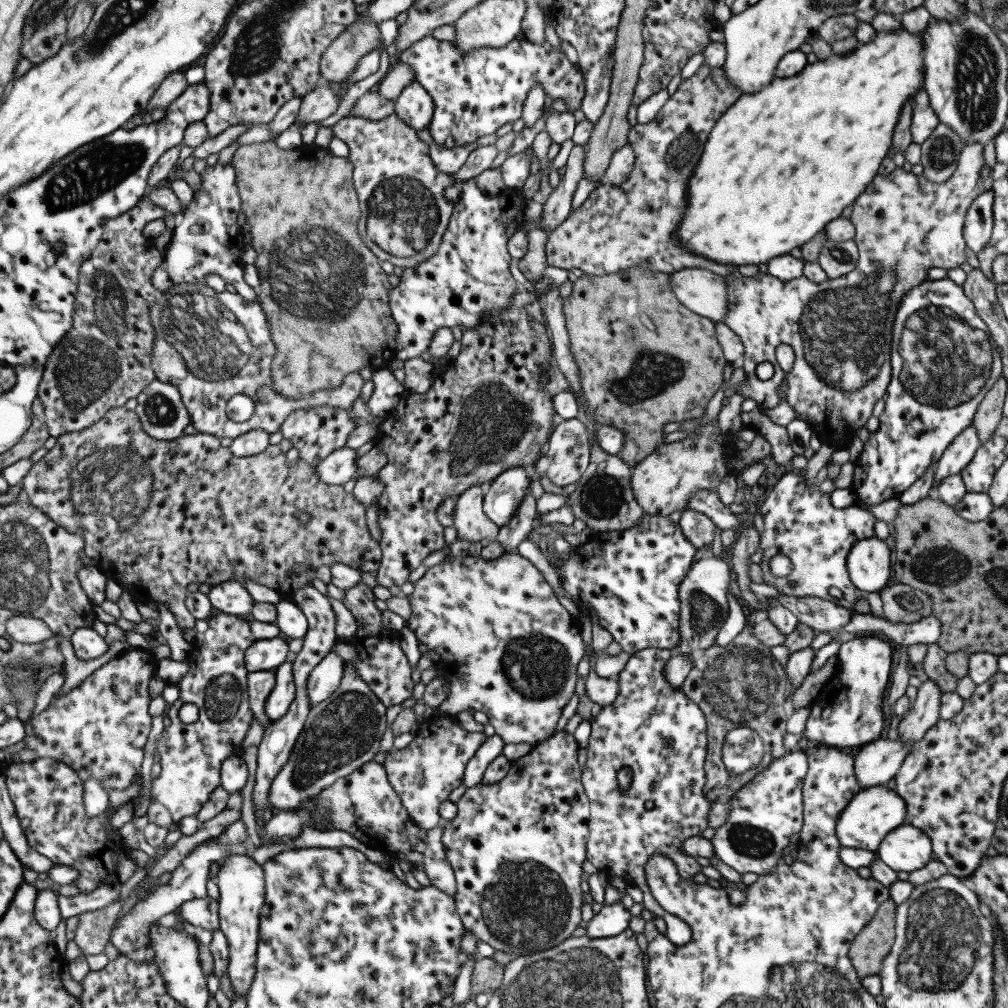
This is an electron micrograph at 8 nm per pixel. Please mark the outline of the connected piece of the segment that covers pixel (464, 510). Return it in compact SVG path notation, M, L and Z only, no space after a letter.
M478 484L464 490L454 508L454 528L457 538L466 542L480 542L487 538L494 541L500 527L493 523L483 511L483 500L490 484Z

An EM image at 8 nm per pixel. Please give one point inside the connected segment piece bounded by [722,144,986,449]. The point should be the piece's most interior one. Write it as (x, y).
(841, 330)

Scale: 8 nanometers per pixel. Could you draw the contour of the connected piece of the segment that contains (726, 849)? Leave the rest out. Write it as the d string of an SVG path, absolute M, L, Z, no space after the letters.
M804 750L789 751L774 760L768 768L746 782L732 798L728 821L715 830L711 839L716 858L728 864L740 875L754 873L770 875L780 862L790 837L799 834L804 825L803 782L808 770L808 756Z

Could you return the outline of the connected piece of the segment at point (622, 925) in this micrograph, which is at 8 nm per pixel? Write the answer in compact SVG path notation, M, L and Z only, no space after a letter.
M622 900L614 904L603 904L600 912L587 922L588 938L611 937L628 928L630 912L622 904Z

